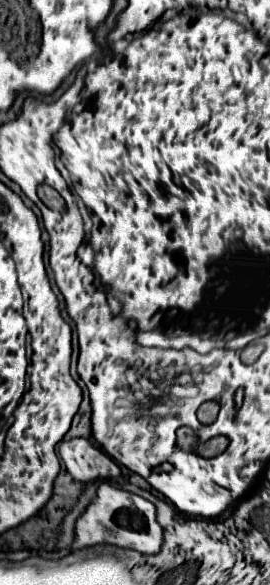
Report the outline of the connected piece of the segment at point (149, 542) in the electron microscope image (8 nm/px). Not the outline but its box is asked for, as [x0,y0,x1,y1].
[71,484,163,554]

